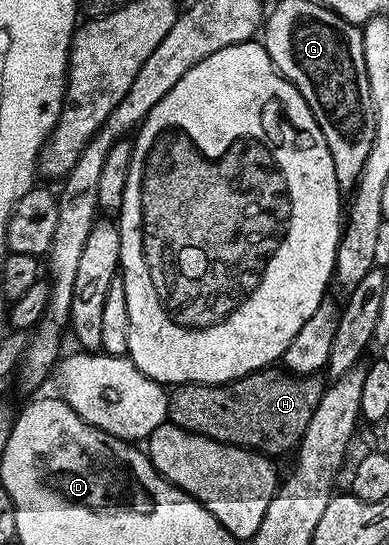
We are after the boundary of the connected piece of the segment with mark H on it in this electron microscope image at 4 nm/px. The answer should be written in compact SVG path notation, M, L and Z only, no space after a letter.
M258 370L226 386L177 386L168 396L168 421L192 434L255 450L257 454L277 456L295 451L310 416L314 416L314 408L322 400L326 382L320 376L293 376L277 370Z

